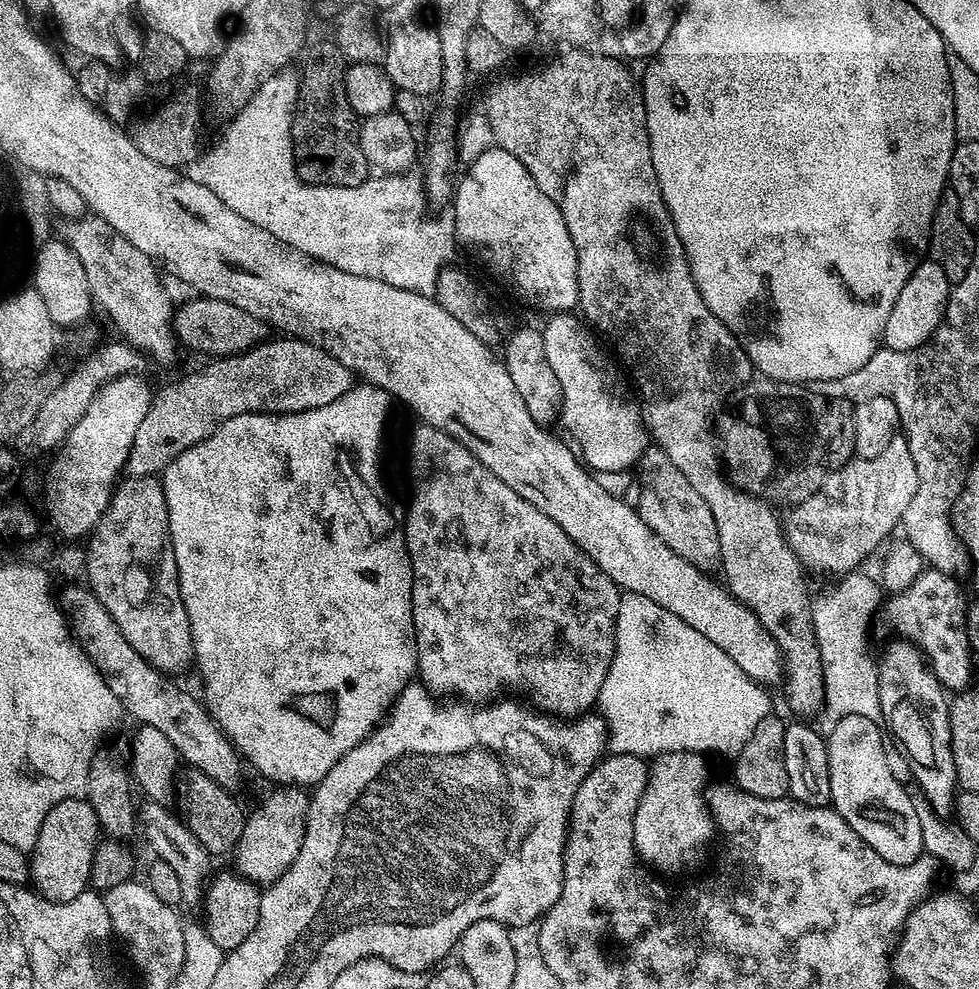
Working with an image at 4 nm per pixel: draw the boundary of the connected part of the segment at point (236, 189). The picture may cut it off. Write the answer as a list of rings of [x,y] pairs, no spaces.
[[[284,66],[274,72],[270,78],[259,87],[251,99],[248,100],[246,106],[241,109],[242,114],[237,114],[231,117],[228,129],[224,132],[224,137],[220,140],[220,145],[213,150],[212,153],[201,155],[197,159],[194,168],[198,170],[198,179],[202,186],[206,186],[211,191],[218,194],[218,198],[222,198],[222,202],[228,200],[226,206],[232,204],[230,210],[240,208],[244,212],[242,218],[248,216],[264,216],[264,224],[268,224],[266,231],[269,228],[276,228],[276,236],[278,239],[289,244],[292,248],[297,248],[299,252],[305,252],[307,256],[313,256],[315,260],[321,260],[324,264],[332,264],[338,270],[346,270],[350,274],[358,274],[366,278],[374,278],[381,280],[387,284],[398,284],[401,286],[416,286],[420,280],[420,275],[424,272],[424,256],[441,256],[442,259],[448,260],[456,252],[456,244],[458,245],[458,237],[454,231],[453,221],[435,220],[432,216],[427,216],[424,213],[424,204],[426,205],[426,184],[425,181],[420,181],[413,174],[380,174],[375,178],[370,178],[362,186],[334,186],[333,184],[308,184],[302,180],[296,172],[296,162],[292,159],[292,124],[293,115],[296,113],[298,90],[300,89],[300,72],[293,67]]]

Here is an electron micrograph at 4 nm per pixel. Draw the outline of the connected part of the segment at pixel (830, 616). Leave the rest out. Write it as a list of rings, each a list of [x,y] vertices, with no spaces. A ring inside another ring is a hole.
[[[853,570],[841,580],[833,592],[824,592],[812,600],[814,634],[824,671],[822,712],[832,722],[850,714],[862,714],[862,718],[879,721],[882,717],[878,694],[880,674],[877,661],[868,653],[868,627],[872,624],[872,615],[881,611],[882,588],[877,577],[867,576],[864,570]]]

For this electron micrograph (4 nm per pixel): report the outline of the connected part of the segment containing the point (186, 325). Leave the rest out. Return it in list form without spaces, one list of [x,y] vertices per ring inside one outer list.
[[[197,295],[196,300],[188,300],[175,309],[172,327],[176,330],[177,341],[196,352],[205,352],[208,358],[237,356],[249,348],[255,348],[269,335],[269,325],[256,320],[254,314],[246,314],[246,310],[238,310],[230,302],[222,302],[218,298]]]

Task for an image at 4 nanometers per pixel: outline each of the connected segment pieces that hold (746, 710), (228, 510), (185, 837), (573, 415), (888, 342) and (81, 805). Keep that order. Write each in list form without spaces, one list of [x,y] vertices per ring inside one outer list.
[[[624,592],[621,595],[616,619],[616,649],[614,658],[610,662],[610,670],[606,674],[606,682],[602,682],[598,701],[599,715],[603,716],[605,724],[608,725],[606,748],[611,755],[630,754],[631,756],[655,758],[662,752],[698,752],[701,754],[717,752],[720,756],[734,758],[740,753],[742,746],[746,746],[746,738],[750,738],[750,734],[754,734],[754,726],[758,726],[758,722],[762,722],[762,718],[766,718],[773,711],[772,700],[768,697],[768,692],[767,687],[753,684],[752,679],[732,661],[730,654],[726,654],[721,648],[714,646],[714,642],[710,642],[710,638],[698,634],[698,630],[694,630],[694,626],[690,626],[686,622],[682,622],[682,618],[670,614],[670,610],[662,610],[662,606],[652,604],[650,598],[642,598],[642,594]]]
[[[367,382],[357,383],[345,396],[330,402],[330,406],[318,406],[314,410],[305,412],[286,412],[273,414],[271,412],[251,412],[230,418],[221,426],[215,436],[209,436],[204,444],[190,446],[162,473],[164,493],[167,494],[166,506],[168,507],[168,529],[170,538],[176,545],[176,561],[178,562],[178,574],[180,575],[180,589],[182,590],[182,602],[186,606],[186,614],[190,618],[190,630],[192,631],[192,655],[194,664],[200,667],[200,676],[204,679],[203,703],[206,705],[208,715],[211,716],[216,726],[224,731],[224,735],[231,740],[236,751],[249,765],[253,764],[264,776],[269,776],[280,786],[315,786],[337,762],[340,761],[354,746],[358,746],[368,737],[373,728],[377,727],[385,719],[386,713],[396,702],[400,691],[409,684],[417,675],[416,667],[416,635],[414,634],[414,622],[412,621],[412,563],[408,557],[408,547],[404,537],[405,513],[396,505],[388,484],[384,481],[384,468],[380,463],[384,460],[384,431],[388,428],[388,419],[392,416],[393,397],[386,390],[376,388]]]
[[[153,800],[139,805],[139,828],[141,834],[144,835],[145,842],[152,847],[151,855],[155,859],[167,862],[174,869],[174,874],[178,874],[178,882],[182,882],[180,904],[184,906],[189,904],[190,907],[199,909],[204,899],[204,889],[210,879],[210,873],[213,871],[213,857],[202,846],[202,842],[198,842],[198,838],[194,838],[194,834],[190,834],[183,819],[171,807]]]
[[[552,314],[542,324],[546,358],[558,378],[562,401],[562,424],[576,439],[583,463],[593,473],[629,471],[644,453],[650,437],[644,427],[642,408],[632,401],[625,377],[614,373],[608,354],[598,354],[588,341],[583,319],[576,314]]]
[[[930,258],[921,260],[920,265],[910,274],[906,286],[902,286],[902,294],[898,294],[898,302],[894,302],[894,310],[890,310],[890,318],[886,318],[883,347],[905,352],[928,343],[936,335],[938,326],[944,322],[949,291],[950,282],[942,266]]]
[[[87,799],[63,800],[46,814],[38,842],[28,862],[30,884],[42,898],[50,902],[70,902],[78,894],[89,891],[92,879],[92,851],[102,839],[102,827]]]

